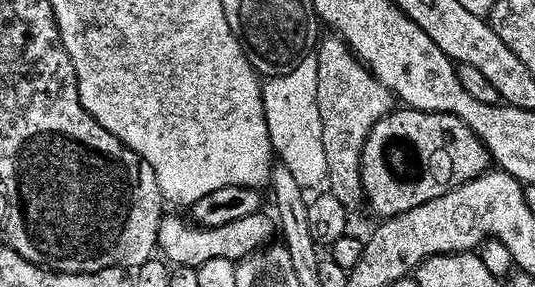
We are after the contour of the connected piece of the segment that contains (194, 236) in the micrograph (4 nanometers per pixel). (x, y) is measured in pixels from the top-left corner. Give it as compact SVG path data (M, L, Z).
M268 212L252 213L251 215L243 215L243 219L235 219L235 223L227 223L223 227L213 227L211 229L203 229L198 225L190 223L184 216L169 217L162 216L161 226L157 228L157 249L163 254L166 262L173 265L191 265L198 266L207 263L207 259L227 259L234 263L241 260L242 257L250 257L253 253L258 252L262 247L270 244L269 236L275 233L275 221L272 216L267 215Z

